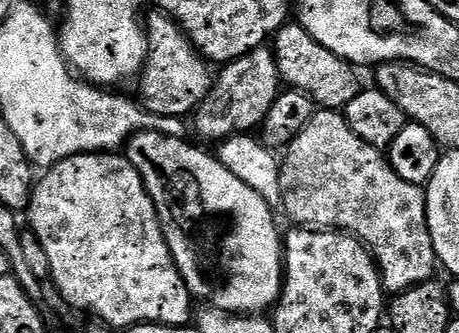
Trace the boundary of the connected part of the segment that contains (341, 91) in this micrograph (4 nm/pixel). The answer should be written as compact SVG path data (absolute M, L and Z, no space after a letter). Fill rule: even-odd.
M297 21L287 22L273 36L272 50L274 60L278 62L278 72L287 88L303 91L319 108L341 112L356 97L360 90L355 64L347 59L336 57L332 49L324 49L308 29L304 29Z

